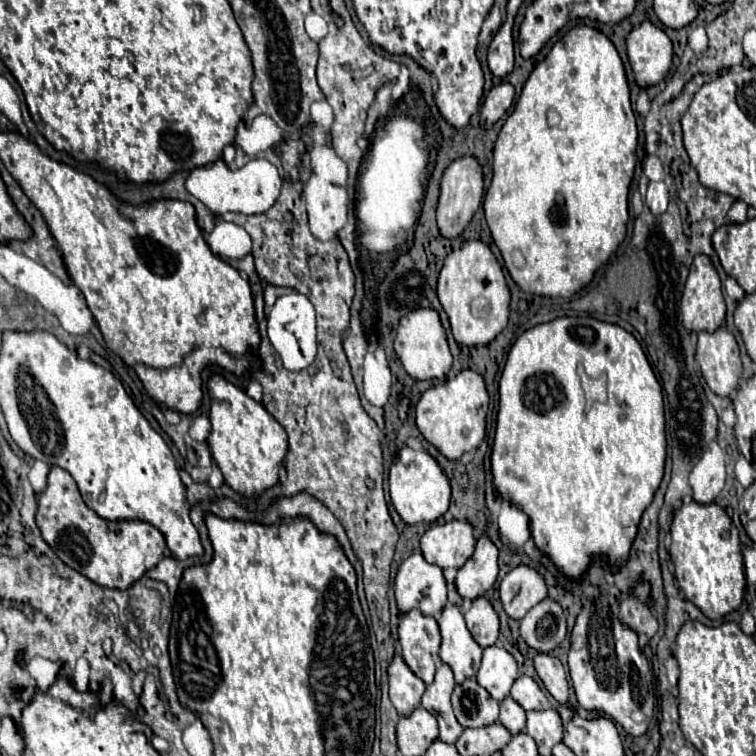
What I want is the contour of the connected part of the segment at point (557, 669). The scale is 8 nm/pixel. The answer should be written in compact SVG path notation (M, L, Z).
M536 654L534 666L550 696L560 704L568 704L568 678L560 660L550 658L548 654Z

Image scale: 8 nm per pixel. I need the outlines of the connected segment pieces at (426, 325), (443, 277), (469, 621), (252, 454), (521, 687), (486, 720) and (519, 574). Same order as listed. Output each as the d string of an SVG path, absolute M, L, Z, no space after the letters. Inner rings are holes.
M418 308L406 314L400 320L400 326L396 330L396 340L394 340L394 352L398 354L404 370L414 378L414 380L434 380L434 378L444 378L452 366L452 354L446 342L446 332L440 324L438 312L432 308Z
M468 240L460 250L446 256L444 268L438 276L438 298L448 314L452 336L464 346L486 346L490 344L508 322L510 290L496 262L492 250L480 240ZM476 300L484 300L486 306L474 306Z
M482 596L476 598L470 606L470 610L464 614L466 618L466 626L472 634L472 638L480 644L480 648L486 646L494 646L498 640L498 616L494 612L494 608L490 606L490 602Z
M212 374L208 380L210 394L210 434L208 446L214 462L220 466L224 480L244 496L258 496L262 490L278 482L278 464L284 462L288 442L284 428L276 418L242 388L234 386L220 374Z
M520 676L520 678L514 682L510 696L512 696L526 712L530 712L530 710L546 710L546 708L550 706L544 690L542 690L530 676Z
M474 678L454 688L452 708L464 728L482 728L498 720L498 702Z
M520 564L518 568L510 570L500 582L502 608L514 620L522 620L526 612L544 598L546 598L544 578L530 566Z

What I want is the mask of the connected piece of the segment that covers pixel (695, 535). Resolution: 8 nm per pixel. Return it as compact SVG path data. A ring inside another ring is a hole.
M690 500L674 512L670 536L670 558L676 566L674 574L684 596L710 620L720 620L724 614L736 610L744 598L746 578L738 528L732 524L726 510L714 502L698 504Z

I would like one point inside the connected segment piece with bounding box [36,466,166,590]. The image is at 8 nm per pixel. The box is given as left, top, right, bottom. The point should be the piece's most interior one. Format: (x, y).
(115, 553)

